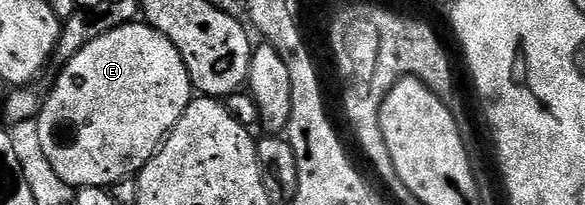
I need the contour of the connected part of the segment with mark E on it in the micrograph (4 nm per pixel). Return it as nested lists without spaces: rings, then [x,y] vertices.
[[[135,23],[116,27],[116,31],[108,31],[108,35],[100,35],[100,39],[92,39],[82,48],[79,53],[72,55],[72,59],[61,66],[58,78],[54,81],[54,86],[50,89],[50,94],[45,94],[42,109],[38,112],[36,126],[38,125],[38,145],[42,148],[42,153],[46,156],[46,161],[50,164],[50,169],[66,185],[74,185],[78,189],[100,189],[103,187],[113,187],[116,182],[122,181],[125,177],[134,177],[142,172],[142,169],[154,154],[166,136],[176,127],[180,115],[189,107],[192,100],[192,86],[188,67],[184,67],[184,59],[180,59],[180,51],[172,47],[172,43],[160,31],[156,31],[152,26],[145,23]]]

